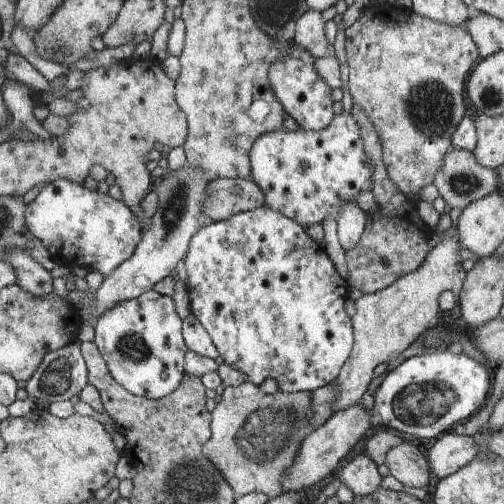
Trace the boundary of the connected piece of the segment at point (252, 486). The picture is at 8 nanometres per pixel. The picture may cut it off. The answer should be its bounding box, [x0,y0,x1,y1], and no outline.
[204,381,315,499]

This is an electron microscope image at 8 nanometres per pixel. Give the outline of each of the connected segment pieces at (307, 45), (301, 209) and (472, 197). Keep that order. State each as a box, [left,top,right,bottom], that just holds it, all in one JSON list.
[[295,11,331,58],[252,112,372,227],[433,149,499,210]]

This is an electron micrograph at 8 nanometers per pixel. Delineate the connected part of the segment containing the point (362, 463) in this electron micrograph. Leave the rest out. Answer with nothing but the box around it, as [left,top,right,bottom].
[337,454,383,497]

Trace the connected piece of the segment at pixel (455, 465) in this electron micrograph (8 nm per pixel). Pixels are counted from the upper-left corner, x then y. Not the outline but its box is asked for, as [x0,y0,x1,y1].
[427,431,478,479]

